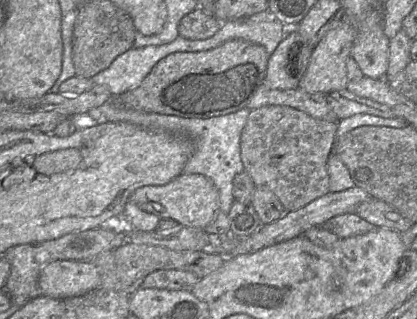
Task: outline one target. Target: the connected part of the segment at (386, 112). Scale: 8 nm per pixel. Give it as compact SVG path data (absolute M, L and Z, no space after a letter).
M346 89L327 93L326 99L339 121L355 114L398 118L388 106L368 98L357 96Z

